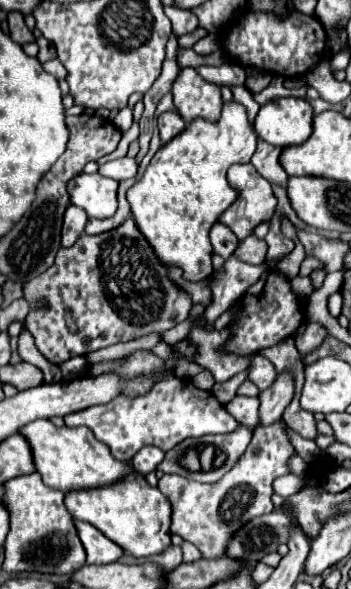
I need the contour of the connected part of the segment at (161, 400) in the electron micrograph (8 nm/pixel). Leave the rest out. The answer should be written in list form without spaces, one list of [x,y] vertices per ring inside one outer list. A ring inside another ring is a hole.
[[[172,374],[160,376],[160,380],[146,396],[134,400],[118,396],[110,404],[92,406],[88,410],[64,416],[64,422],[66,426],[90,428],[96,440],[108,444],[112,456],[116,456],[120,462],[130,462],[132,456],[144,446],[154,444],[160,450],[168,452],[180,444],[180,440],[206,434],[228,434],[238,426],[238,422],[224,410],[212,392],[198,390],[190,380],[182,380]]]

